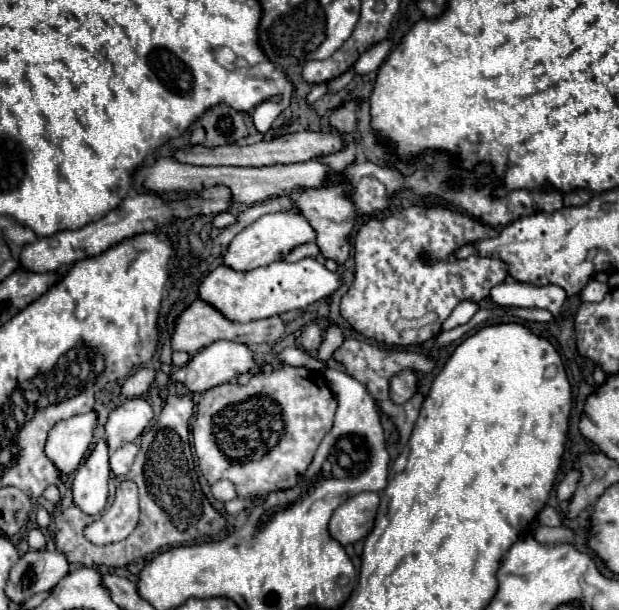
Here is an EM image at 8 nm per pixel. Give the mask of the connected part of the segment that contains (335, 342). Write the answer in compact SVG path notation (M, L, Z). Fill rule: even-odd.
M330 325L330 327L326 329L326 341L324 341L324 343L320 345L320 349L318 349L318 359L326 363L326 361L332 357L332 353L342 345L342 339L344 339L342 331L340 331L336 325Z

